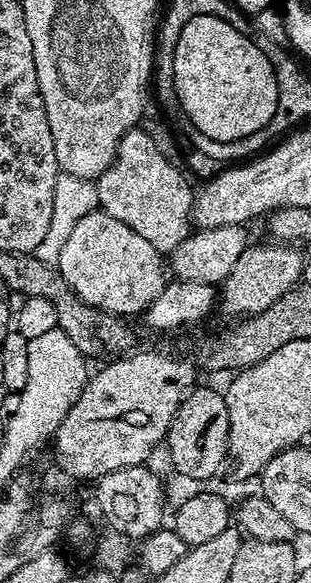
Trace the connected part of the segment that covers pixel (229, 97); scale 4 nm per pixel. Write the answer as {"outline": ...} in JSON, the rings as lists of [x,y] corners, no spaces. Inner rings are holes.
{"outline":[[[203,16],[202,18],[190,18],[186,22],[182,34],[178,34],[178,46],[174,50],[174,86],[176,87],[176,97],[180,103],[180,110],[183,115],[188,117],[191,127],[197,128],[201,136],[217,140],[218,142],[234,142],[262,130],[274,118],[274,110],[278,106],[278,86],[276,85],[276,71],[272,68],[272,61],[268,55],[260,49],[259,43],[255,39],[251,40],[247,36],[247,31],[234,27],[232,21],[214,18],[213,16]]]}

